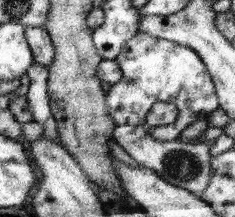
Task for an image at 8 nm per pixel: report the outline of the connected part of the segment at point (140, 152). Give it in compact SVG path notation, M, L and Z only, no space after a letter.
M122 124L116 126L112 136L114 136L114 141L128 152L140 167L148 168L156 172L158 177L169 181L170 184L178 185L178 188L184 188L200 197L210 183L210 175L212 175L210 148L216 139L206 143L194 143L186 140L160 142L160 140L150 136L148 129L150 129L148 124L144 124L144 126Z

